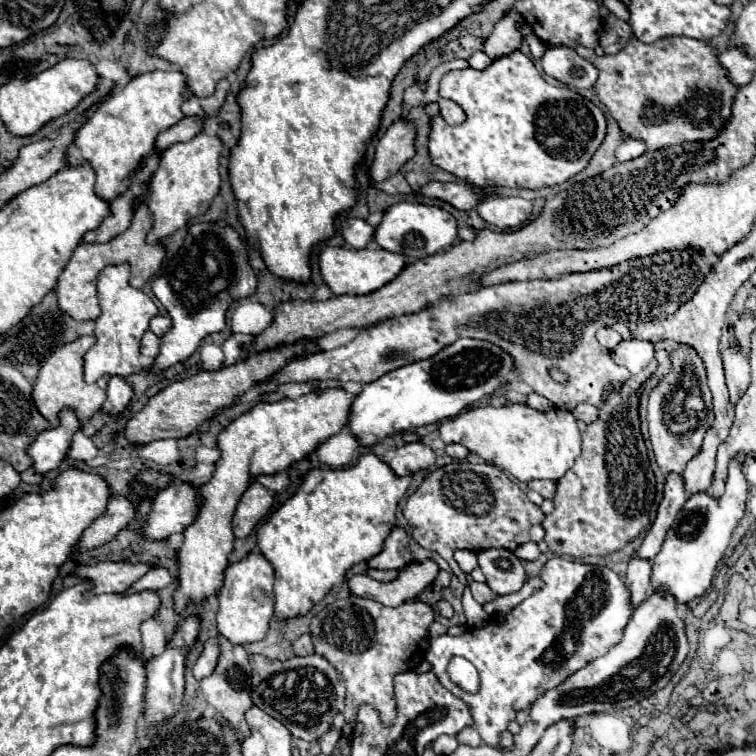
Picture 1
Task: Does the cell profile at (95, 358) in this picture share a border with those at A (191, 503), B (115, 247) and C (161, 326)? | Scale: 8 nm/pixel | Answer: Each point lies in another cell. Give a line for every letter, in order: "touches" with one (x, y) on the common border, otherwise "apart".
A: apart
B: touches (97, 286)
C: touches (151, 319)

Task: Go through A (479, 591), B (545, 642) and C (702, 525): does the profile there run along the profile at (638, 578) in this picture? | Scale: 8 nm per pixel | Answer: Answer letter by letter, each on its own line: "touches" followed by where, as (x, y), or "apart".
A: apart
B: touches (628, 593)
C: touches (650, 576)

